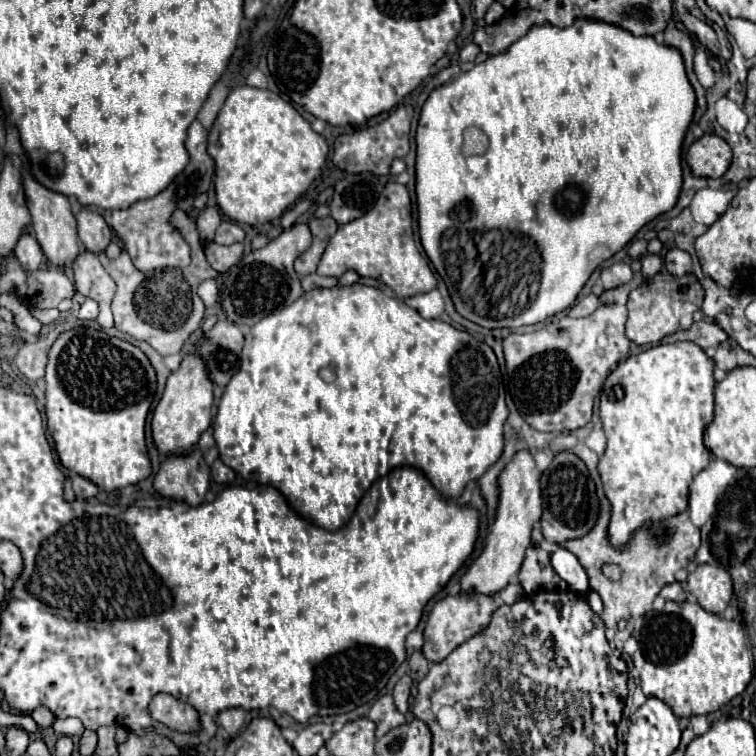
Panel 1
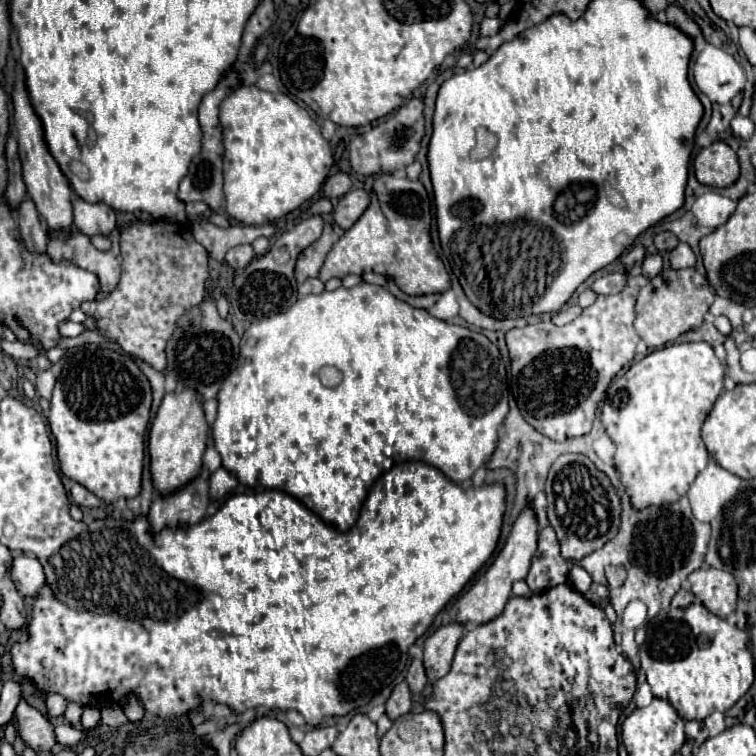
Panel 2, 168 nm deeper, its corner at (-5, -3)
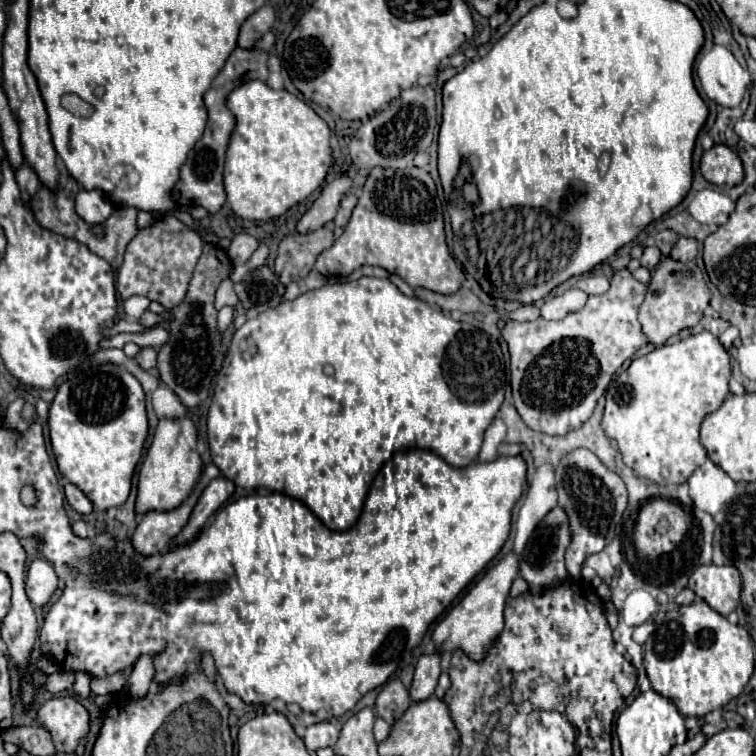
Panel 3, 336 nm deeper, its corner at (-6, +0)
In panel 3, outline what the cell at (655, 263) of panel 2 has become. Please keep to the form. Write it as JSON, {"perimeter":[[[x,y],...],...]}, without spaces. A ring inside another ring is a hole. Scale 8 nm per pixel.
{"perimeter":[[[645,248],[645,252],[643,252],[643,256],[641,256],[641,266],[645,266],[649,272],[653,272],[655,270],[655,266],[659,264],[659,260],[661,260],[661,252],[659,252],[659,248]]]}

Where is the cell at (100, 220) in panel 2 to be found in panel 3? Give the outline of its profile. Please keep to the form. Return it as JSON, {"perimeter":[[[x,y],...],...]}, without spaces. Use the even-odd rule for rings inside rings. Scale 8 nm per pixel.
{"perimeter":[[[81,190],[75,198],[75,210],[87,224],[101,224],[111,216],[113,202],[103,190]]]}

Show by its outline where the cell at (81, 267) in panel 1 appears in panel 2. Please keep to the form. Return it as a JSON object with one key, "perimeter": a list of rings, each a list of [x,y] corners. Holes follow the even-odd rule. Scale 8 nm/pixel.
{"perimeter":[[[116,227],[112,231],[112,247],[110,251],[98,251],[90,239],[76,231],[50,231],[48,229],[48,245],[46,253],[54,261],[70,259],[82,269],[90,269],[92,273],[98,275],[102,291],[110,293],[116,289],[118,279],[120,279],[120,229]]]}

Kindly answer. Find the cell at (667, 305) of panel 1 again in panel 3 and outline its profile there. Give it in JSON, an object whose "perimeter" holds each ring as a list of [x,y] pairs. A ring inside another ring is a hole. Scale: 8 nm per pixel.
{"perimeter":[[[663,258],[649,282],[649,290],[645,296],[645,302],[639,310],[639,322],[643,326],[643,334],[649,338],[651,344],[661,346],[667,342],[667,338],[675,336],[683,328],[693,328],[705,308],[709,306],[711,290],[703,280],[701,270],[695,262],[675,262],[671,258]]]}

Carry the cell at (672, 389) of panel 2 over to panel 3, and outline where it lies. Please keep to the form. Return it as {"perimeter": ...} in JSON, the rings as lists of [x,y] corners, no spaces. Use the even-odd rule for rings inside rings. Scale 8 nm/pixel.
{"perimeter":[[[735,326],[719,336],[721,342],[711,332],[699,332],[635,358],[625,372],[613,378],[607,390],[603,430],[617,440],[623,462],[639,478],[661,486],[683,484],[707,460],[699,442],[699,426],[729,394],[731,358],[725,348],[731,348],[737,338]]]}

